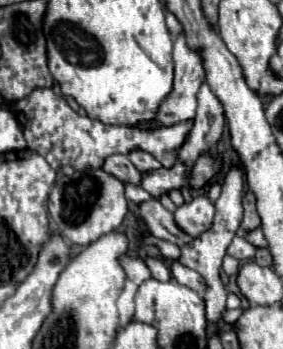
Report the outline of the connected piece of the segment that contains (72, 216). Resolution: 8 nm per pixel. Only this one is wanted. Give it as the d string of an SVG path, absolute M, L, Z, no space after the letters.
M87 169L75 171L71 177L59 177L49 193L49 213L55 221L55 227L61 235L65 235L71 243L87 247L97 241L101 235L113 233L125 219L129 211L129 203L125 199L125 185L105 173L103 169Z

